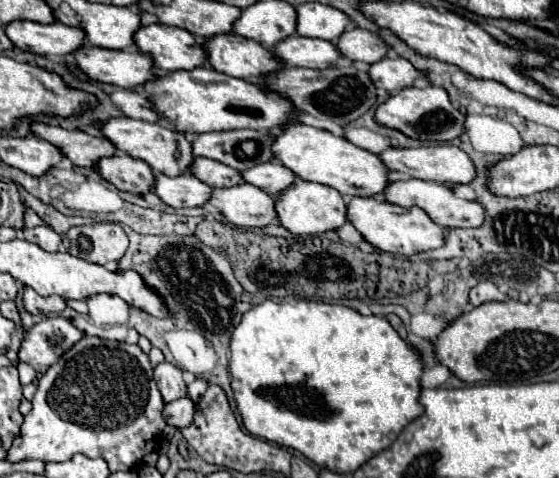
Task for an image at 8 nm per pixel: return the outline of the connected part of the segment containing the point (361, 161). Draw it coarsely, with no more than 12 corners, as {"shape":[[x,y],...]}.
{"shape":[[289,122],[273,158],[301,180],[349,196],[389,182],[377,154]]}

